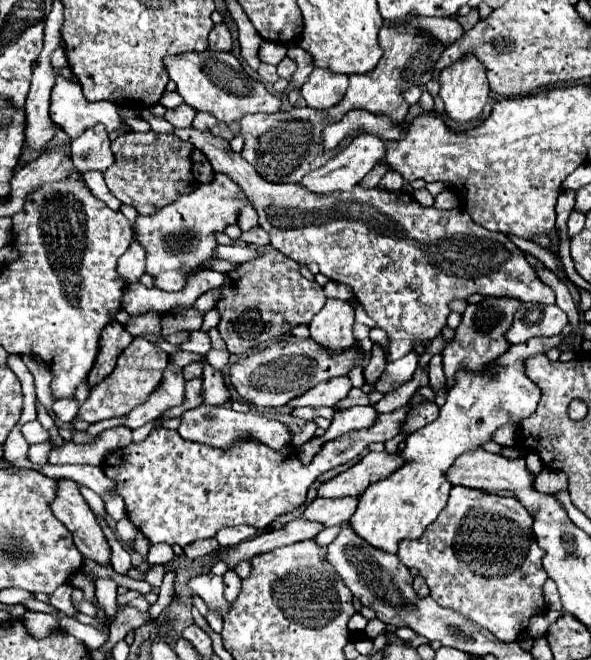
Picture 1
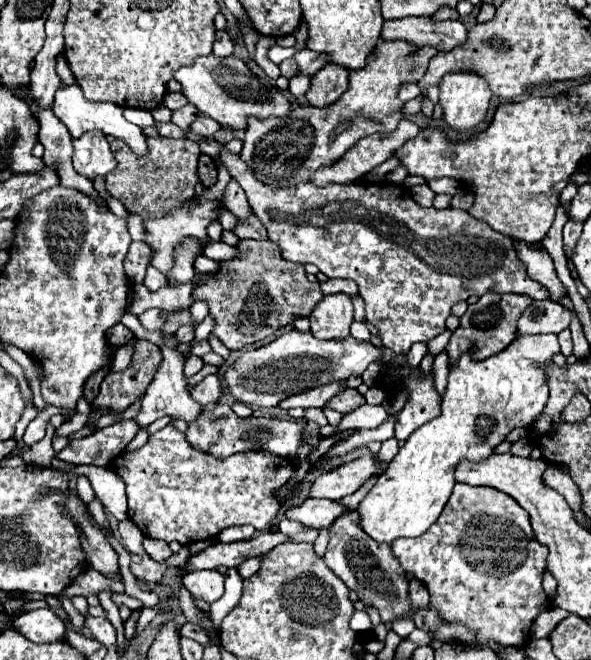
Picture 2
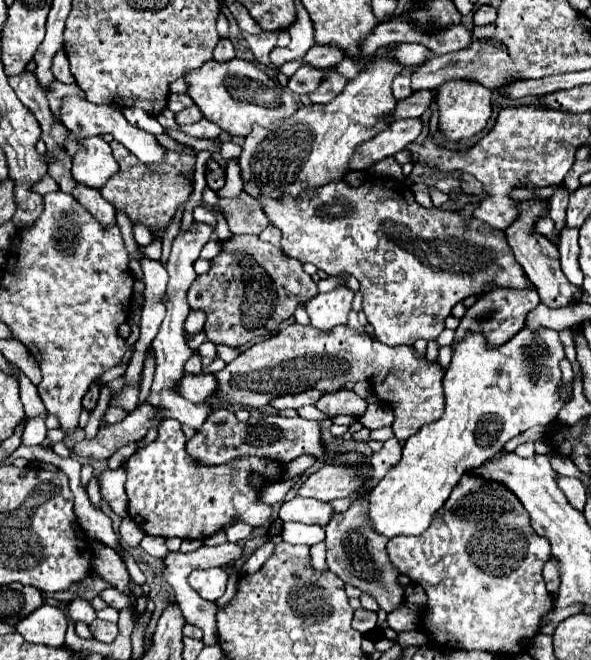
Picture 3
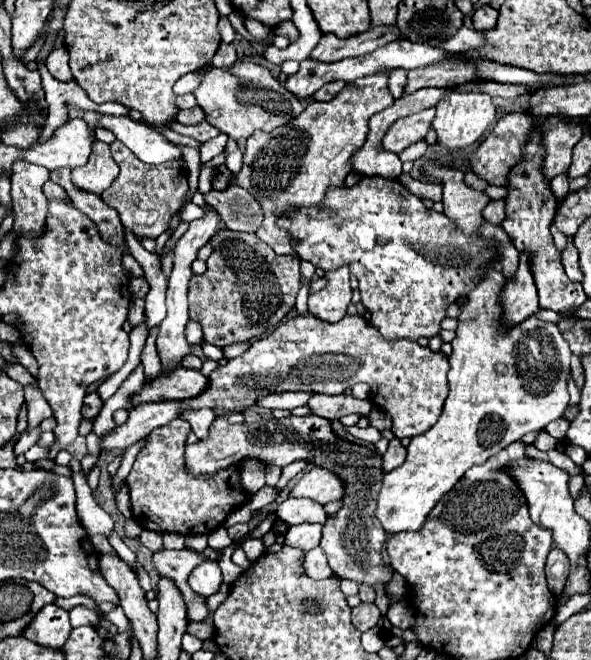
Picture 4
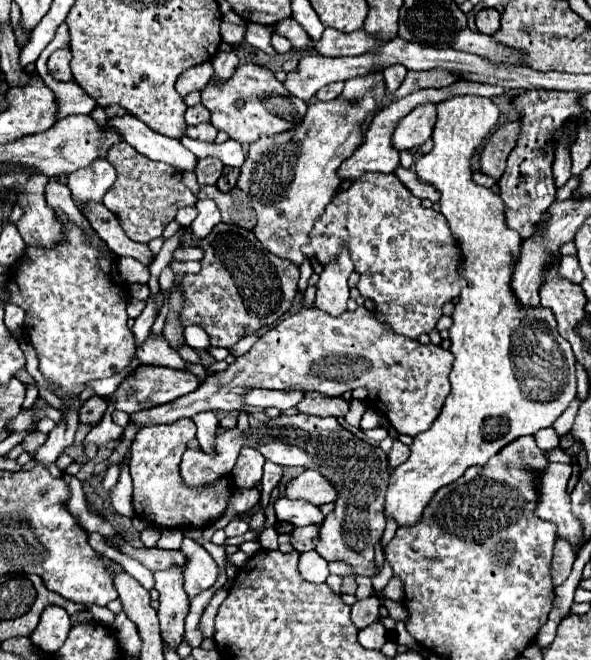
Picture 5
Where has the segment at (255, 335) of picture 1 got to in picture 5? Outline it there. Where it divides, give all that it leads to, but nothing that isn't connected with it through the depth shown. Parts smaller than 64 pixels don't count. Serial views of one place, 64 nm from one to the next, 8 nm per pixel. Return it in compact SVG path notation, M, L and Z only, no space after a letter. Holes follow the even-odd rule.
M220 222L210 236L198 242L198 248L204 248L204 260L202 260L202 272L184 276L182 292L184 292L184 310L182 310L182 324L184 326L200 326L206 330L212 346L230 348L240 338L256 334L260 330L272 328L292 306L292 300L296 296L298 286L298 266L290 260L276 258L266 252L266 248L258 242L254 232L242 230L232 224Z

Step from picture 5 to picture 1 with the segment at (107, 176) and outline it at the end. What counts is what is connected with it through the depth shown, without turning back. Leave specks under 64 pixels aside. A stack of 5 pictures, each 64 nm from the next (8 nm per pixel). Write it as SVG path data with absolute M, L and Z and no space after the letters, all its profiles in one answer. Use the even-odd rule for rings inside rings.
M102 124L88 128L82 136L72 140L72 162L80 172L88 170L104 172L114 164L110 138Z

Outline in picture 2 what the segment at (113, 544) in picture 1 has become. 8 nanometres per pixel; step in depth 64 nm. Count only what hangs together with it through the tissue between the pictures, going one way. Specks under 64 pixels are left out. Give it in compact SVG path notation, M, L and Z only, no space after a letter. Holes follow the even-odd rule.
M97 497L94 498L94 500L90 502L90 504L88 504L88 512L90 513L92 518L102 527L109 527L106 511Z

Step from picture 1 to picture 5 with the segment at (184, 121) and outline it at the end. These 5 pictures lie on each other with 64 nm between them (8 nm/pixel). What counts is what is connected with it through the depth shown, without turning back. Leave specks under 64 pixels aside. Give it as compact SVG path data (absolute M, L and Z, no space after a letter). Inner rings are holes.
M196 104L196 106L192 106L192 108L186 110L184 120L186 120L188 126L196 126L200 122L208 122L210 120L210 114L206 112L206 108L202 104Z

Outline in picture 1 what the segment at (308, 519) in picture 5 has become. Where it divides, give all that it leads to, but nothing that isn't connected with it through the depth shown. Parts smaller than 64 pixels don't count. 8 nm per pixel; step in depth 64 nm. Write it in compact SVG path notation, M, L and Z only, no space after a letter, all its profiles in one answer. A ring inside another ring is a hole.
M316 498L306 510L304 516L306 520L320 522L324 526L340 526L352 518L356 512L358 498Z

